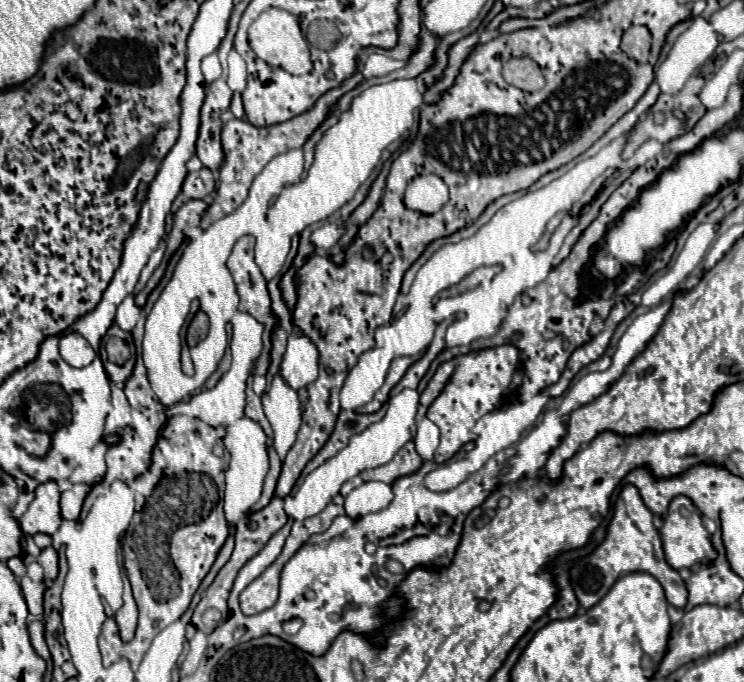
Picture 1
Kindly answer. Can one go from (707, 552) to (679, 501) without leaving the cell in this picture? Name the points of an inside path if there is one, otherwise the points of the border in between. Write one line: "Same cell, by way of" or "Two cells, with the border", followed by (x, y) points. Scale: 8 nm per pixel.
Same cell, by way of (688, 505)

